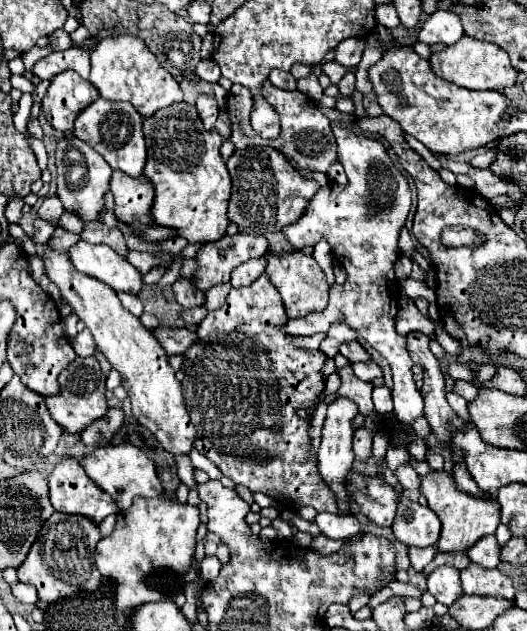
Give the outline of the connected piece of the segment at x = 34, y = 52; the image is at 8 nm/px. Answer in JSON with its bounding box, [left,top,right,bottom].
[23,44,53,72]

